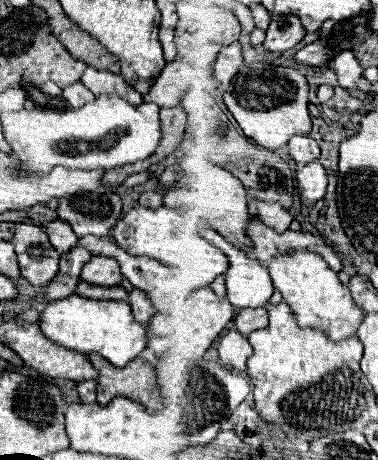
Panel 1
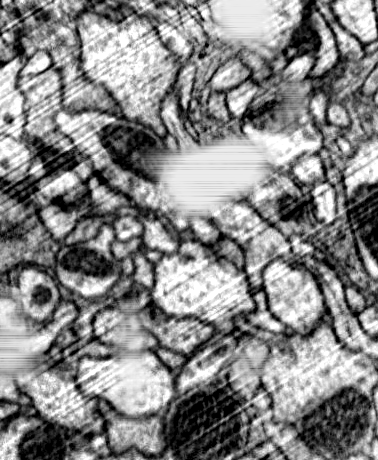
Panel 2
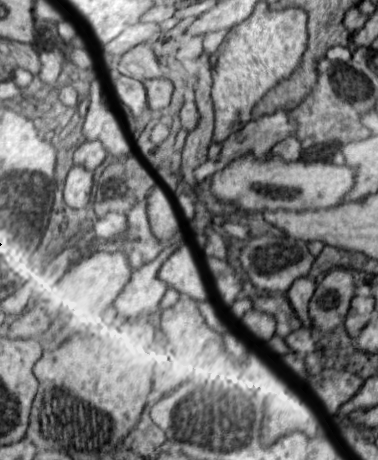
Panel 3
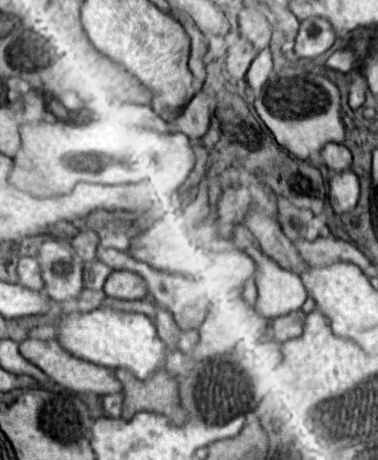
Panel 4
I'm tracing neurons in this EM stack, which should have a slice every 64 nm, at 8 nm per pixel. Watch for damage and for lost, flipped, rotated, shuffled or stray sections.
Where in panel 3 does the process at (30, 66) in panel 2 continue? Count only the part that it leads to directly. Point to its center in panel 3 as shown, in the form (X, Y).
(339, 54)

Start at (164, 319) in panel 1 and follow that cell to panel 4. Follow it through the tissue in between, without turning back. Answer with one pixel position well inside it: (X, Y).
(188, 341)

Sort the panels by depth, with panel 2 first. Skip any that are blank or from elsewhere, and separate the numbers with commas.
2, 3, 1, 4

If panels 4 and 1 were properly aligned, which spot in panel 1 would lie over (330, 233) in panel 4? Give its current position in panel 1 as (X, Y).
(297, 226)

